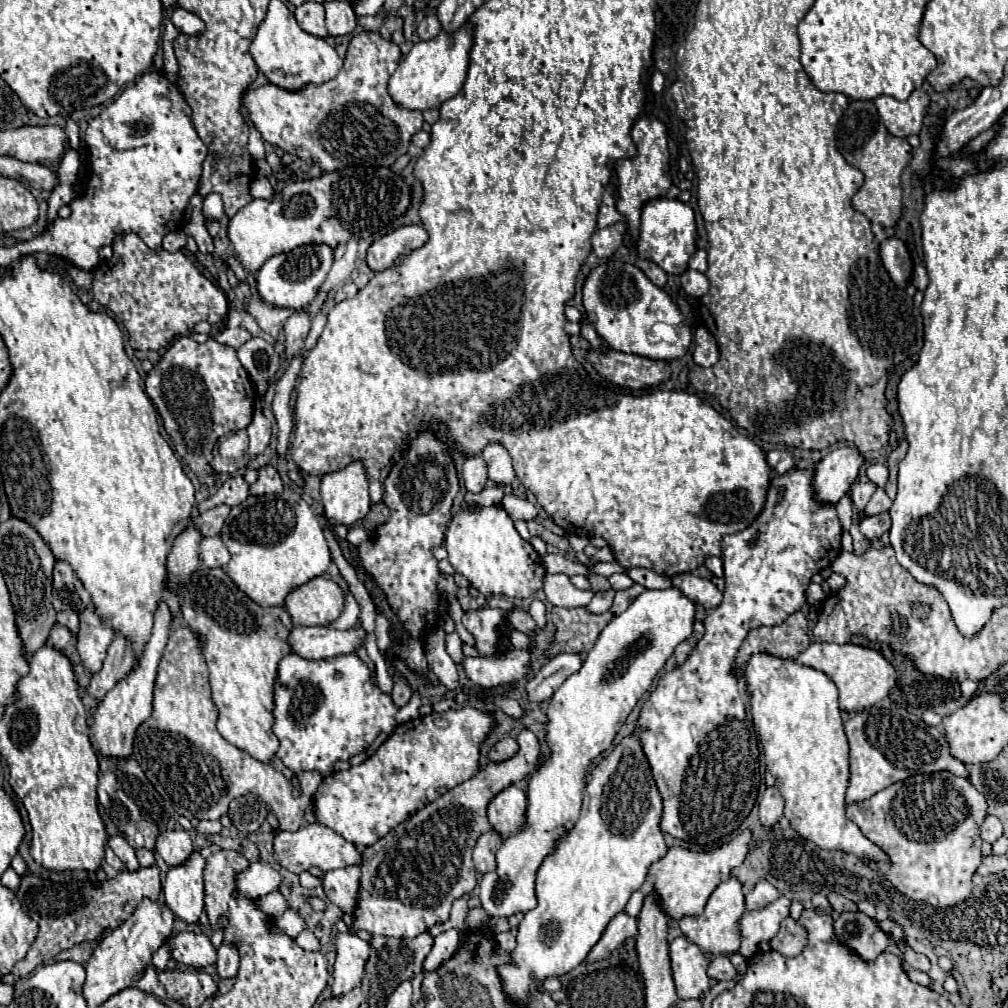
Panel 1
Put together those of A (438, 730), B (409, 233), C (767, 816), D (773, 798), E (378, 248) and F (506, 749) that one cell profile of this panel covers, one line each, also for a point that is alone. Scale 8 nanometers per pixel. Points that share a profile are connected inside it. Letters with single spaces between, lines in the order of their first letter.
A
B E
C D
F

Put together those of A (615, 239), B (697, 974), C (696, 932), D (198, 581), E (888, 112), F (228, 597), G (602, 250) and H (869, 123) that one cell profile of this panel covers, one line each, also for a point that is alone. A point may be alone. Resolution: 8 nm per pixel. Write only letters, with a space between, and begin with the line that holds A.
A G
B
C
D F
E
H

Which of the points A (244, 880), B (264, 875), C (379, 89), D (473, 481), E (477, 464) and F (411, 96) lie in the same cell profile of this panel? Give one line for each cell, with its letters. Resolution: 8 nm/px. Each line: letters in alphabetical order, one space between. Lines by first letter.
A B
C
D E
F

